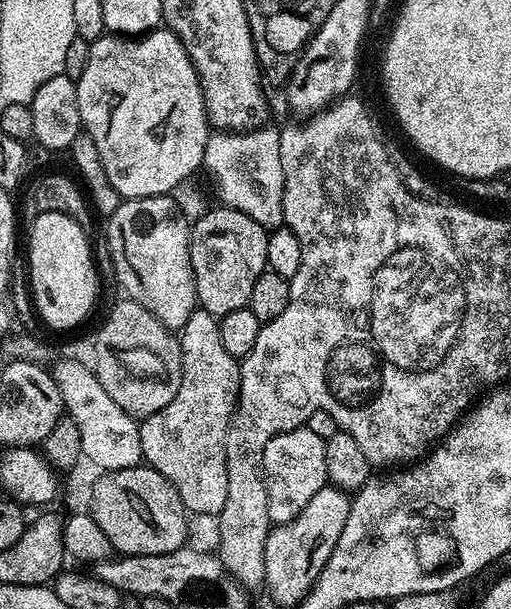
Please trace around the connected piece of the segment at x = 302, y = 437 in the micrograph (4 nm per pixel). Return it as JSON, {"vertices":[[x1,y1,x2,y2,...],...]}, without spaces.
{"vertices":[[304,426,287,430,271,442,259,457,259,476,267,486,267,510,274,525,291,522,327,484,327,450,325,440]]}

